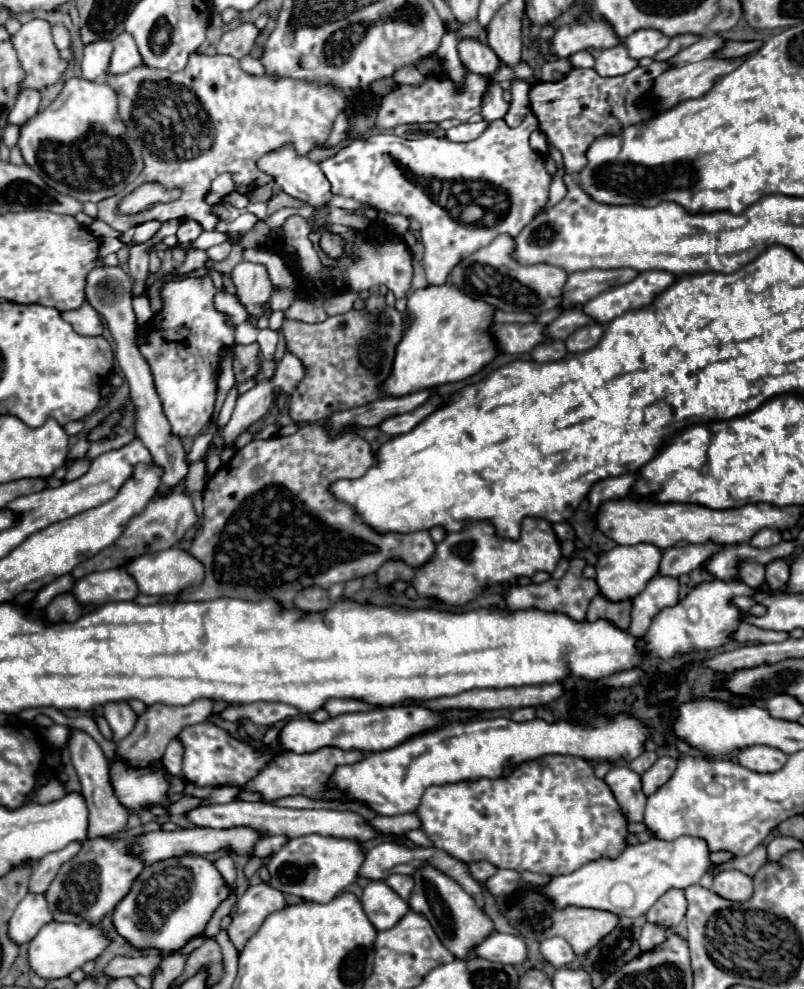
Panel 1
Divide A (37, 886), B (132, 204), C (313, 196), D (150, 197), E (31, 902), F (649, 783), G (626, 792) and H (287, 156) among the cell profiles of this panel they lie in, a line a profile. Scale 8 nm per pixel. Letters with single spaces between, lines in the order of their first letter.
A
B D
C H
E
F
G

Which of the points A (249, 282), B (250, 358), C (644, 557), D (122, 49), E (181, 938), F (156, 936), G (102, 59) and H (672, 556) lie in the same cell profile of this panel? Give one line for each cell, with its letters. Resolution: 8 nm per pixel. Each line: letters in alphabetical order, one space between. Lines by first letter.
A
B
C
D
E F
G
H

